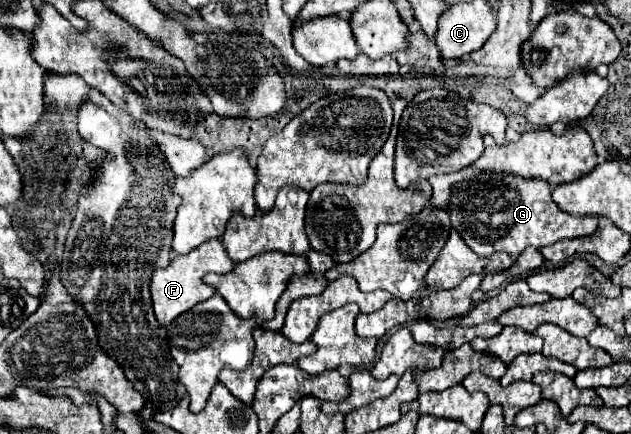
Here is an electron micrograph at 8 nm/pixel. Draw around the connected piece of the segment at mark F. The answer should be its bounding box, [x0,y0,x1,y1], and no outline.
[149,240,233,326]

